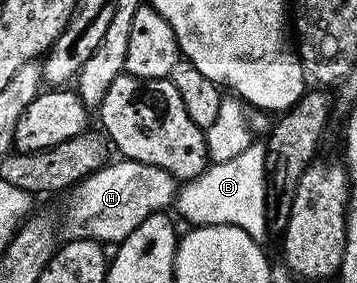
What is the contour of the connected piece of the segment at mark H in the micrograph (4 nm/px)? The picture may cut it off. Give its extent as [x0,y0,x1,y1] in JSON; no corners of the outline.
[61,158,177,245]

